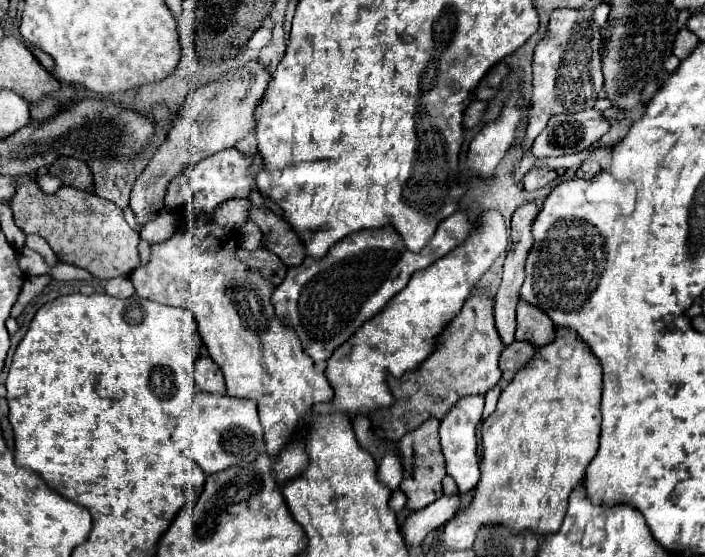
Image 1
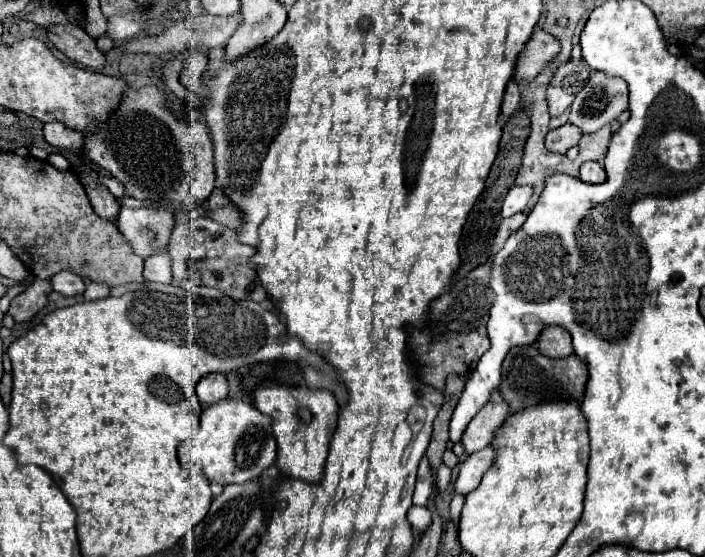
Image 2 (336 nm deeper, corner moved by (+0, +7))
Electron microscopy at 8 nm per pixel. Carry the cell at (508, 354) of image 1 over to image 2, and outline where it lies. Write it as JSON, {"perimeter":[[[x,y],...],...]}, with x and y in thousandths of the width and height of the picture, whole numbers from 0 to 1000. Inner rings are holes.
{"perimeter":[[[757,618],[749,621],[732,621],[721,632],[712,654],[712,689],[709,704],[723,725],[723,740],[732,740],[738,732],[780,722],[780,718],[817,718],[826,722],[828,715],[828,689],[831,689],[834,668],[831,654],[817,643],[814,636],[806,643],[783,646],[777,639],[769,639]]]}

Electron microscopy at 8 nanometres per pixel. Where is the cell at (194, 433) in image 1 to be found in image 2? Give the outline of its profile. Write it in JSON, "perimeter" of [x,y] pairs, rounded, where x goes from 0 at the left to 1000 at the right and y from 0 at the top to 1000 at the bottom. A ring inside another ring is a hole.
{"perimeter":[[[321,715],[298,725],[284,743],[284,768],[272,790],[261,790],[252,801],[252,826],[261,840],[275,829],[287,833],[287,844],[298,865],[346,869],[372,851],[374,840],[391,826],[391,790],[386,783],[386,754],[363,736],[349,718]]]}

